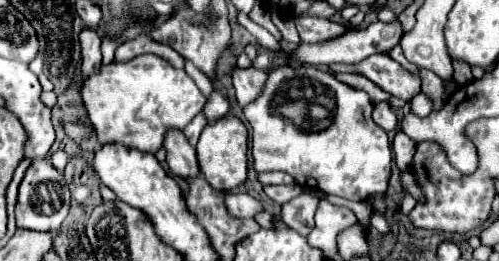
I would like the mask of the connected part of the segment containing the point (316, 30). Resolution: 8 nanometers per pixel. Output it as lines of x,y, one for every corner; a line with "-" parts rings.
298,17
294,19
302,43
318,43
330,37
338,37
346,31
346,25
322,19
322,17

